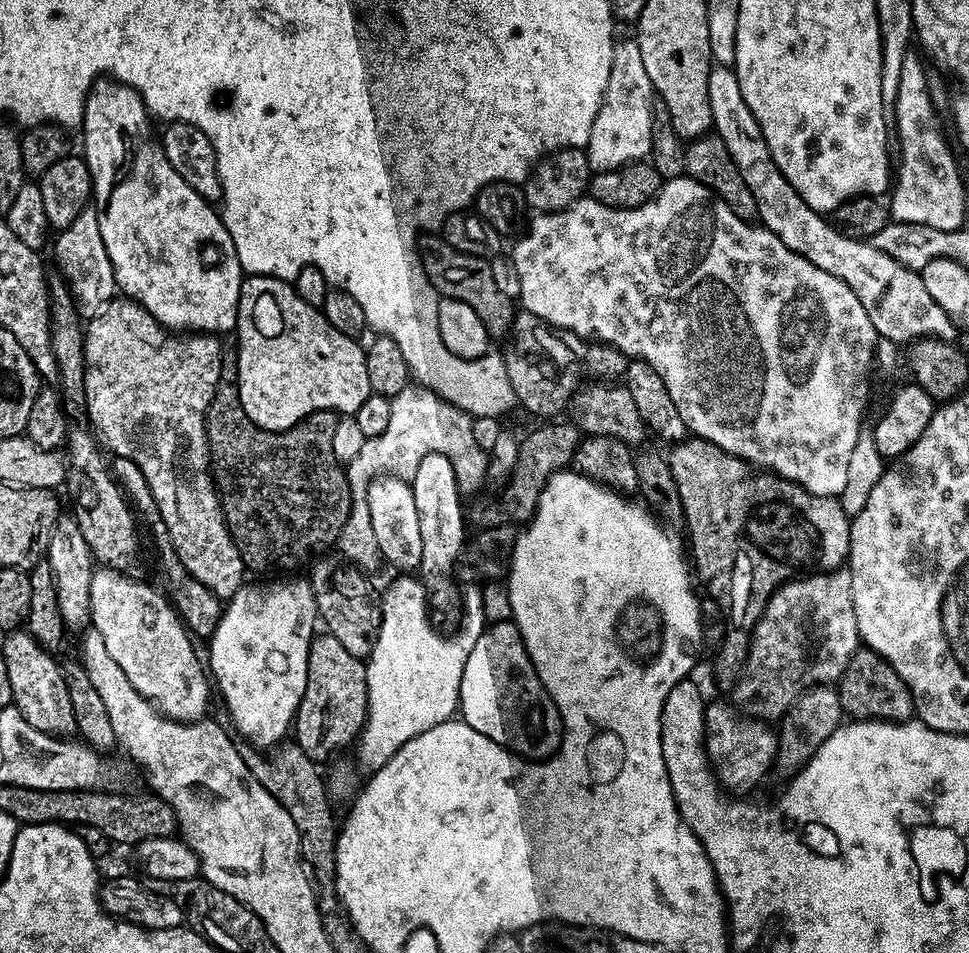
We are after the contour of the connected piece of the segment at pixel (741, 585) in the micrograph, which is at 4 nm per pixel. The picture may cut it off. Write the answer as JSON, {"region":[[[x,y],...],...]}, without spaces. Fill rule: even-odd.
{"region":[[[685,438],[673,443],[671,448],[672,453],[668,452],[666,457],[674,476],[674,495],[680,499],[684,524],[688,527],[688,540],[692,543],[690,560],[694,565],[695,575],[699,583],[701,580],[706,587],[712,588],[714,599],[728,604],[728,616],[732,619],[733,628],[725,634],[724,641],[716,652],[716,661],[712,664],[717,686],[728,690],[744,673],[749,630],[759,622],[766,602],[781,584],[793,579],[792,568],[831,572],[841,567],[847,561],[850,550],[852,522],[846,510],[842,510],[837,497],[810,494],[801,484],[786,480],[783,476],[773,474],[768,484],[762,484],[762,470],[750,470],[748,482],[738,482],[742,478],[743,468],[746,467],[745,461],[722,450],[714,442]]]}

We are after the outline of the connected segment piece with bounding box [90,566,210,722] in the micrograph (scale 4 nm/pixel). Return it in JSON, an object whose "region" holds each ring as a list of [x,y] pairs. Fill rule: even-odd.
{"region":[[[100,566],[90,582],[91,627],[102,634],[106,654],[122,666],[130,686],[171,720],[195,722],[208,708],[210,680],[201,657],[194,654],[189,635],[167,595],[155,592],[140,580],[131,580],[123,571]]]}

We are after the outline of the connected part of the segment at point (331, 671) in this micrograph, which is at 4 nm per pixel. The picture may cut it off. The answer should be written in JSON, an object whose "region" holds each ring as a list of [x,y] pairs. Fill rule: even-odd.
{"region":[[[320,635],[308,647],[306,690],[300,695],[294,717],[295,743],[317,762],[331,761],[335,752],[342,751],[348,743],[351,745],[357,739],[364,728],[368,706],[365,661],[350,654],[338,638]]]}

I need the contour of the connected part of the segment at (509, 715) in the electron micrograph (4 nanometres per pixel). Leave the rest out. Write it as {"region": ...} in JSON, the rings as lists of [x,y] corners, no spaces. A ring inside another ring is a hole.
{"region":[[[511,619],[489,623],[475,643],[462,671],[458,712],[463,723],[478,730],[478,734],[486,734],[494,744],[501,744],[521,758],[553,755],[564,735],[558,706],[546,686],[542,686]]]}

